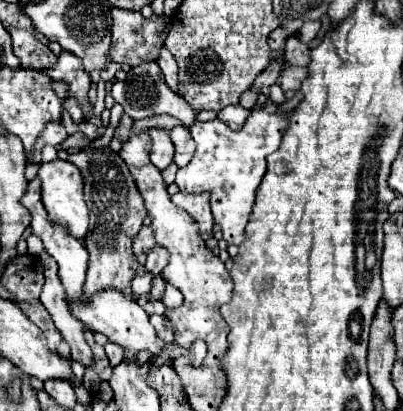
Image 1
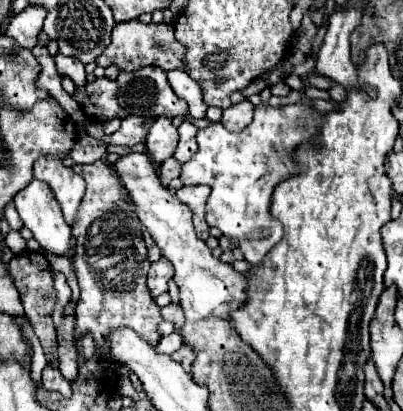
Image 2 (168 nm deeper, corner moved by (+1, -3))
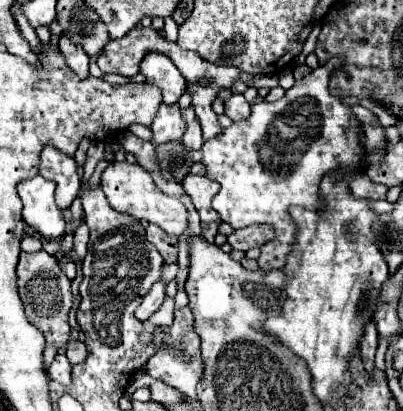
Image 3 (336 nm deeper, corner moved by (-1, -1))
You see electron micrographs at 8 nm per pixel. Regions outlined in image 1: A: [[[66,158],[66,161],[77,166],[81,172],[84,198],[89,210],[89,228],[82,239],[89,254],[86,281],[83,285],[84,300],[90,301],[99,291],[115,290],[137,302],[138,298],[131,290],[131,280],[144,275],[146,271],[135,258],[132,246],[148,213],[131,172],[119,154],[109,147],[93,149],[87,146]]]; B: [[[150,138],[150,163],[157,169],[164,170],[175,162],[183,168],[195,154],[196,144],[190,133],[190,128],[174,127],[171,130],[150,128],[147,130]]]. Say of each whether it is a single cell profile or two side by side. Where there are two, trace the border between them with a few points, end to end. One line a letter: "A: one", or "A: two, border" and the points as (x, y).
A: one
B: two, border (169, 130), (168, 133), (173, 146), (173, 161)

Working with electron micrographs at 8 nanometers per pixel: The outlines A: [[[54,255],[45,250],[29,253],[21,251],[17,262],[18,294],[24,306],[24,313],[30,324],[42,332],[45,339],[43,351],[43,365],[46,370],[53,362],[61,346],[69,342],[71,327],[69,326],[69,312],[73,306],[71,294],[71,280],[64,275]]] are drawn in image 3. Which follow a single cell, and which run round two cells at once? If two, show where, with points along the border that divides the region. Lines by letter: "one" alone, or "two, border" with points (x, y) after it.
A: one

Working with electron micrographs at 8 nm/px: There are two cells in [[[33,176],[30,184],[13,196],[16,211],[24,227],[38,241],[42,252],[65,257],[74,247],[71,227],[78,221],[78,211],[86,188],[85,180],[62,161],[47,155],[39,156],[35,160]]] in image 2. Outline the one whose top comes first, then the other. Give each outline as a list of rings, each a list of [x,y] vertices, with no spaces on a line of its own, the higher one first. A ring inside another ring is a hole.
[[[39,156],[33,164],[34,179],[46,182],[62,209],[63,218],[70,227],[78,221],[78,211],[84,197],[86,183],[82,176],[60,160]]]
[[[33,179],[26,188],[17,192],[13,199],[16,211],[18,211],[24,227],[32,232],[33,238],[38,241],[42,252],[51,252],[65,257],[70,252],[70,249],[74,247],[74,239],[71,227],[66,223],[66,219],[63,218],[62,209],[60,209],[50,186],[46,182]]]

